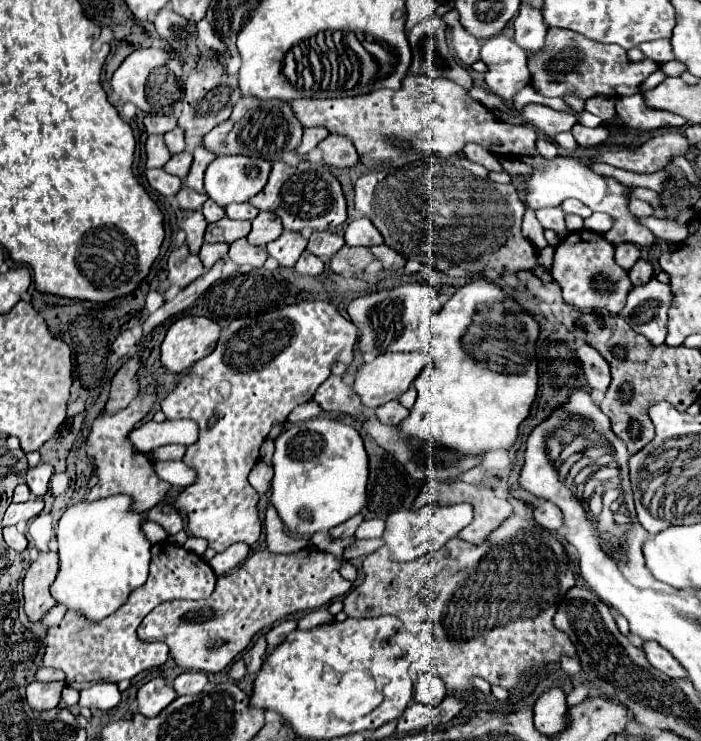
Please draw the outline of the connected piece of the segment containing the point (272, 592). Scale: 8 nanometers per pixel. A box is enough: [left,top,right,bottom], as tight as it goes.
[137,547,351,673]

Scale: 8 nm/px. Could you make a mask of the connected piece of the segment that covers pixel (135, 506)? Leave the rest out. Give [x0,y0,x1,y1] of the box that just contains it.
[85,389,171,513]

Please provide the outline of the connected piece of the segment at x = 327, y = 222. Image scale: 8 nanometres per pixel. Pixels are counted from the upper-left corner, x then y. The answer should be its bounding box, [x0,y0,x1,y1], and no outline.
[249,161,347,231]

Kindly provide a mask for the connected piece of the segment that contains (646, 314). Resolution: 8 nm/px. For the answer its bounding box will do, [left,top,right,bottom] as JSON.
[621,277,675,345]

